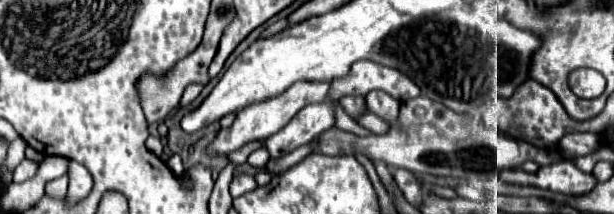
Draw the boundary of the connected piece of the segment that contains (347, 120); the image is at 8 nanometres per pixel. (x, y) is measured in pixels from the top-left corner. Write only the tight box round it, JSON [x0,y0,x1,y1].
[336,106,371,136]

